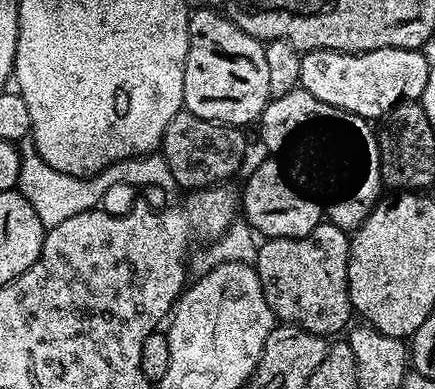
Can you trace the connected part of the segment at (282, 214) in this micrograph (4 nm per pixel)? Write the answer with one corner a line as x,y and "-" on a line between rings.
268,158
272,160
264,160
252,173
248,176
248,181
244,184
244,192
242,188
242,216
249,228
255,230
261,237
271,238
298,238
310,234
310,230
314,230
322,223
322,204
316,201
316,196
287,168
284,164
279,164
279,159

